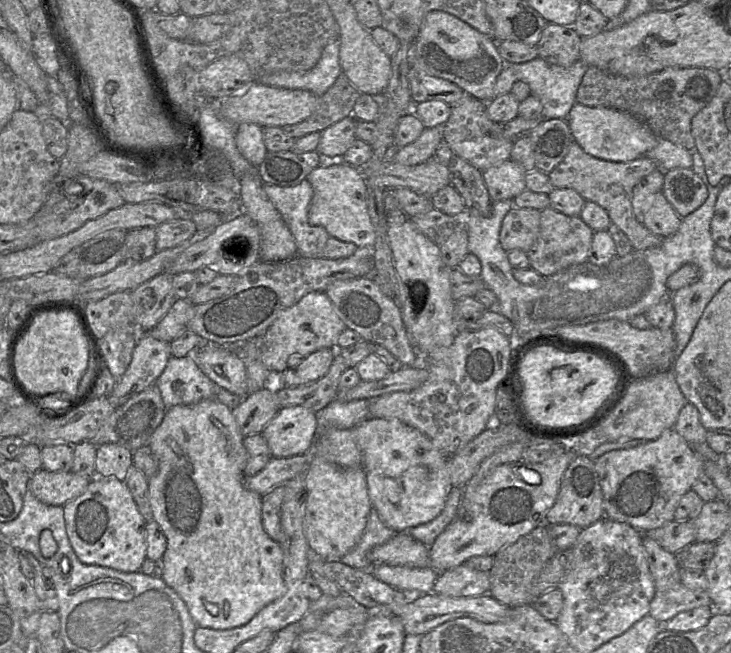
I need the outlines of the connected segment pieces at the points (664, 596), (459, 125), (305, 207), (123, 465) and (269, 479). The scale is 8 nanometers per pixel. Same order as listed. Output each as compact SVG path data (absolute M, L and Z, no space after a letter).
M679 583L668 590L656 590L648 615L659 624L664 624L681 612L710 606L707 591L691 590Z
M464 94L453 106L451 114L444 126L444 142L459 157L481 171L497 166L511 159L514 142L507 138L503 124L492 121L487 114L487 103Z
M307 179L296 186L280 187L272 184L263 184L263 190L280 213L283 221L289 228L297 246L297 255L304 258L324 258L323 251L330 235L321 226L313 226L308 220L308 211L313 198L313 189Z
M117 444L97 446L95 460L96 477L116 477L125 481L133 465L133 452Z
M310 453L286 458L272 457L265 467L254 475L244 474L246 489L259 495L291 480L297 473L307 469Z

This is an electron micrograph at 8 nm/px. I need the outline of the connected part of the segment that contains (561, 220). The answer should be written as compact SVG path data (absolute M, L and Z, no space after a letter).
M550 207L541 211L540 231L528 251L530 268L550 277L568 267L588 261L594 231L578 216L567 216Z

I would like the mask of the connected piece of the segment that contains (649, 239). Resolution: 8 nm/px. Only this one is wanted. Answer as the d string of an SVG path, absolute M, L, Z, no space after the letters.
M573 141L567 155L548 175L555 188L574 189L585 201L600 205L606 210L612 223L627 235L634 250L645 250L659 246L664 238L652 233L643 225L641 218L633 212L631 199L633 188L642 178L656 169L658 169L657 162L646 156L630 162L607 161L591 156Z

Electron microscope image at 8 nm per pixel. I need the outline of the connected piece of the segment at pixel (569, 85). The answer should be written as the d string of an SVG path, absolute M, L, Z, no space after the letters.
M541 57L529 62L505 64L515 74L517 80L522 80L530 86L531 94L538 98L543 106L544 119L560 118L567 121L573 105L577 103L576 94L581 80L589 66L578 60L569 67L550 64Z

